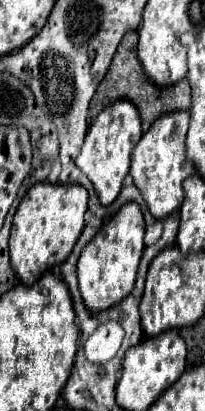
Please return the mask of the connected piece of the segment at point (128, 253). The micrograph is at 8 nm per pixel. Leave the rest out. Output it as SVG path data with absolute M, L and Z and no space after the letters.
M129 202L125 204L111 220L105 222L97 236L83 248L79 262L77 262L77 276L79 276L79 290L83 304L91 312L101 312L111 306L117 306L135 286L139 260L143 254L143 234L145 222L139 204Z

